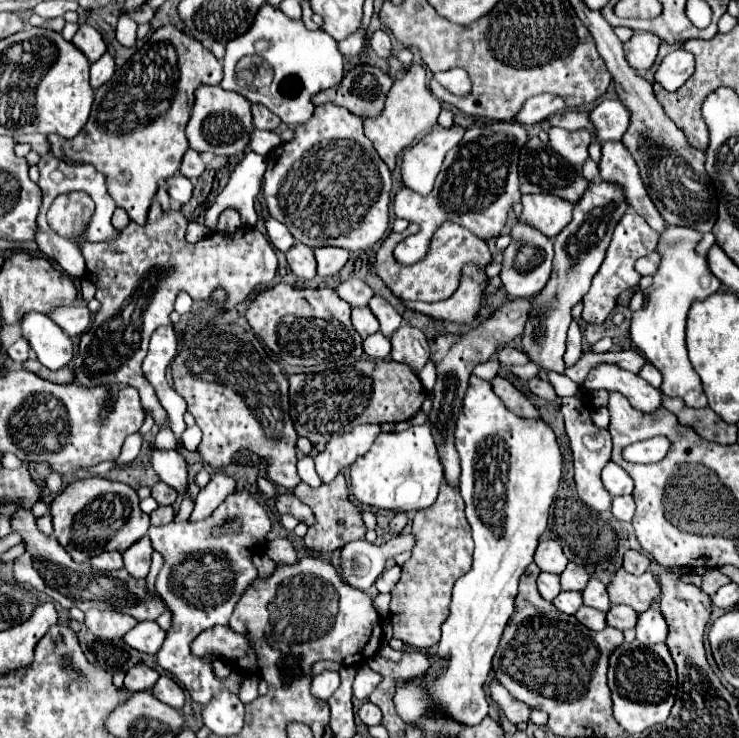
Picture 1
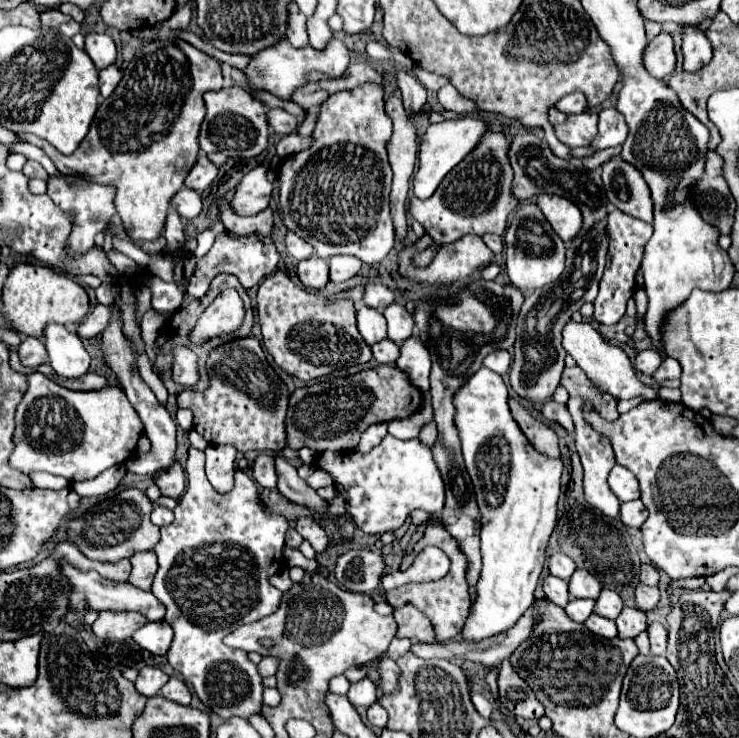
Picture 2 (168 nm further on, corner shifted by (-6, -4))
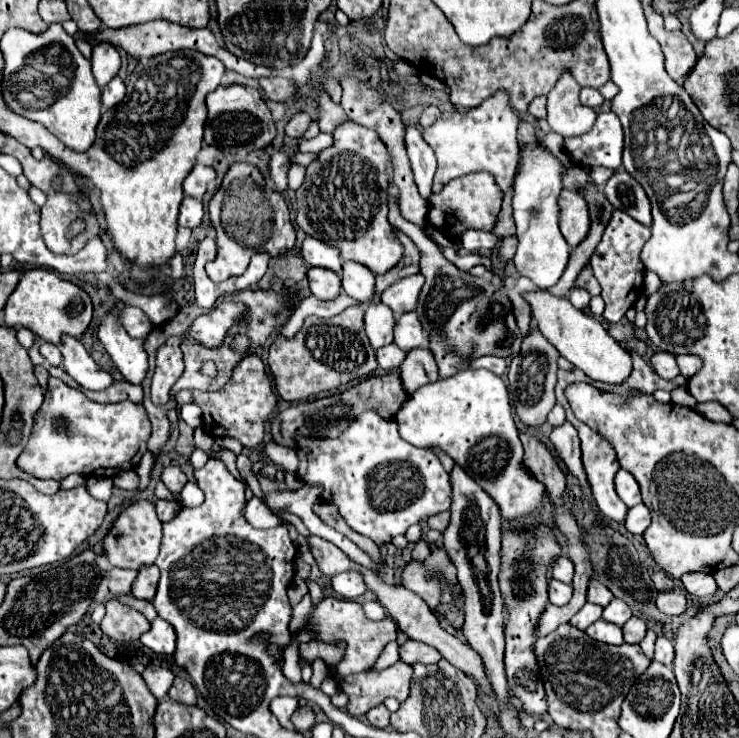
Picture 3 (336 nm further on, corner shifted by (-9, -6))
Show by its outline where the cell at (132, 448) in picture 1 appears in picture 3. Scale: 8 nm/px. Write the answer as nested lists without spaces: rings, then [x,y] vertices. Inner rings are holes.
[[[91,476],[85,484],[85,488],[91,492],[91,496],[95,496],[97,500],[109,500],[111,498],[111,490],[113,490],[113,480],[105,478],[105,476]]]

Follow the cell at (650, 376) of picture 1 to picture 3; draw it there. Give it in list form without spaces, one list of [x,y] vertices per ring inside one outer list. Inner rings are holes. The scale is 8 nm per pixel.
[[[685,354],[685,356],[677,356],[677,364],[679,364],[681,374],[691,378],[691,376],[695,376],[695,372],[699,372],[699,368],[703,366],[703,360],[699,360],[699,356]]]

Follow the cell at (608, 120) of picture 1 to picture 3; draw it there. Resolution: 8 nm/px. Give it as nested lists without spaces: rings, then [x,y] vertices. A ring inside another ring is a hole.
[[[599,112],[587,134],[565,138],[565,152],[575,166],[619,170],[623,154],[623,128],[619,118],[613,112]]]

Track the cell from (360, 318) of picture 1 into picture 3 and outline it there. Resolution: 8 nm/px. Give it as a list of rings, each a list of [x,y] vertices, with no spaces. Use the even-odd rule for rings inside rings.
[[[381,302],[371,304],[367,308],[365,332],[367,332],[367,338],[375,350],[393,342],[393,326],[395,326],[395,316],[393,316],[391,308],[387,308]]]

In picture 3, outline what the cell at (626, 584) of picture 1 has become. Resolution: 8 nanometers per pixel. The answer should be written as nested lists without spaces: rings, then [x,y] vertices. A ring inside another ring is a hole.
[[[659,592],[657,608],[667,616],[681,616],[687,610],[687,598],[679,592]]]

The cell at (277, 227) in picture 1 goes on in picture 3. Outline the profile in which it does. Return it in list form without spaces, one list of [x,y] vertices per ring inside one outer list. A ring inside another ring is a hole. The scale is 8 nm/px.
[[[313,236],[305,238],[301,254],[303,254],[305,262],[311,264],[311,266],[329,268],[329,270],[333,270],[337,274],[341,274],[341,270],[343,270],[341,252],[337,248],[331,248],[331,244],[327,244],[323,240],[315,240]]]

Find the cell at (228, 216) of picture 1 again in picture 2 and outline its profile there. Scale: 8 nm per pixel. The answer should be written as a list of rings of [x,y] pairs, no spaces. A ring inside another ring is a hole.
[[[256,166],[236,186],[230,198],[230,206],[238,214],[252,216],[268,208],[270,194],[272,194],[272,184],[266,180],[266,168]]]

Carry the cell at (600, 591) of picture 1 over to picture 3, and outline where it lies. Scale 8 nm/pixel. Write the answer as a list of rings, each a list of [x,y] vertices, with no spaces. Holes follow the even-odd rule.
[[[613,598],[613,600],[603,608],[603,620],[611,622],[611,624],[623,626],[629,618],[631,618],[629,606],[627,606],[623,600],[619,600],[619,598]]]

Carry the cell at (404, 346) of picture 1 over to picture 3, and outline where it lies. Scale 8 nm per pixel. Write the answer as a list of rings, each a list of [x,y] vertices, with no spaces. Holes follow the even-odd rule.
[[[427,348],[411,350],[407,354],[407,358],[403,360],[399,372],[401,372],[403,388],[409,394],[413,394],[417,388],[421,388],[425,384],[431,384],[431,382],[435,382],[439,378],[435,358]]]

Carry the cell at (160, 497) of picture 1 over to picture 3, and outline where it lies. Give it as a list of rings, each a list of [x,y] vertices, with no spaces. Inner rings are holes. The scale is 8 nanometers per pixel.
[[[167,466],[167,468],[163,470],[163,474],[161,474],[161,480],[163,480],[163,484],[165,484],[173,494],[181,492],[181,488],[183,488],[185,482],[187,482],[185,474],[183,474],[181,468],[177,468],[177,466]]]

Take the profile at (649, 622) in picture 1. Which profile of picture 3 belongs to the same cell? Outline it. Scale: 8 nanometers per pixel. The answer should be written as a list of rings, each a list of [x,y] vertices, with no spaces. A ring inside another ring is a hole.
[[[657,638],[657,644],[655,644],[655,656],[653,660],[665,664],[665,666],[671,666],[673,664],[673,656],[675,656],[675,648],[673,648],[673,642],[667,640],[667,638]]]

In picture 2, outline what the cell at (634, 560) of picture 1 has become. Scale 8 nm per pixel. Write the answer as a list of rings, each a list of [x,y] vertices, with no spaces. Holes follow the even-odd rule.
[[[652,564],[640,566],[640,582],[648,586],[658,586],[658,570]]]

